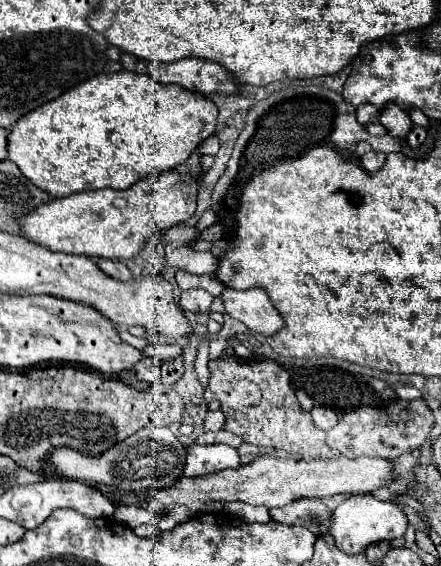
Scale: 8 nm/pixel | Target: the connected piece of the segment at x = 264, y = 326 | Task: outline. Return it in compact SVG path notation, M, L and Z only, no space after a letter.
M224 288L220 298L222 298L226 314L234 320L244 322L252 332L272 336L284 326L280 314L272 306L272 302L264 294L264 290Z

